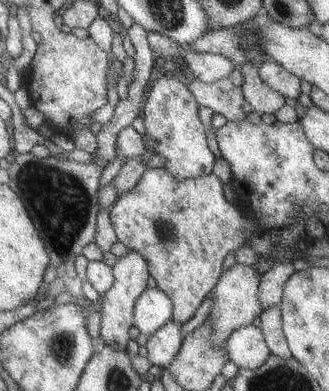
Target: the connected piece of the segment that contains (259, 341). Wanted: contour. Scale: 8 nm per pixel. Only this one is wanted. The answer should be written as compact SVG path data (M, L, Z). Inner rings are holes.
M246 326L236 330L228 340L228 352L232 362L238 364L242 370L258 370L268 364L274 356L272 348L268 346L268 338L262 326Z

